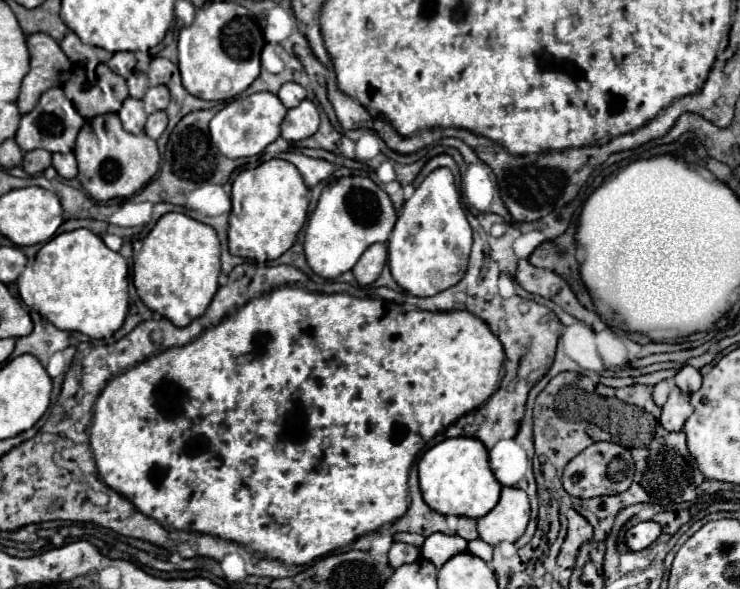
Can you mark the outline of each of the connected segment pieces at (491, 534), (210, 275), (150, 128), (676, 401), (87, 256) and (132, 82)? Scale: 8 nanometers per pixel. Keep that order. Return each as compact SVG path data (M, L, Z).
M502 488L498 504L482 518L478 518L478 534L490 546L504 540L516 542L528 524L530 502L520 488Z
M182 212L164 214L134 258L134 286L142 302L180 328L206 312L218 290L218 276L220 242L214 228Z
M158 112L158 114L150 114L148 116L148 122L146 122L146 128L144 132L150 136L150 138L160 138L160 134L166 130L166 124L168 124L168 116L166 112Z
M674 388L666 400L666 404L662 406L662 426L672 432L672 430L682 430L686 418L692 414L692 404L690 404L690 396L682 394L678 388Z
M86 228L62 232L46 242L35 257L26 256L26 266L14 283L18 294L32 310L48 318L58 330L82 332L94 340L110 338L128 312L128 274L126 260L110 250L100 236Z
M134 72L128 78L128 88L130 88L130 96L132 98L142 98L148 90L148 76L142 72Z

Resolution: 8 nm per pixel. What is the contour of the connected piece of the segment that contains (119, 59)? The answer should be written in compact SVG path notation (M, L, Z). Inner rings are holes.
M116 52L116 54L112 56L112 60L108 62L108 68L110 68L112 72L124 76L124 78L132 74L134 66L136 66L136 56L134 56L134 52Z

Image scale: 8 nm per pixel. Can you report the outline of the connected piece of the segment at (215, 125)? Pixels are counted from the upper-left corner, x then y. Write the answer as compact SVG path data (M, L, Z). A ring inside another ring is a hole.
M258 92L244 98L236 98L228 102L212 120L210 120L210 140L226 158L242 158L256 156L268 144L272 144L280 136L280 124L286 116L286 108L276 94Z

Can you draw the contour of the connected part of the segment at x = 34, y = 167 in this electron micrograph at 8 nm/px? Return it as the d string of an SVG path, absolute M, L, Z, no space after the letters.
M32 150L24 154L22 166L28 174L40 174L50 166L50 162L52 162L52 154L48 150Z

